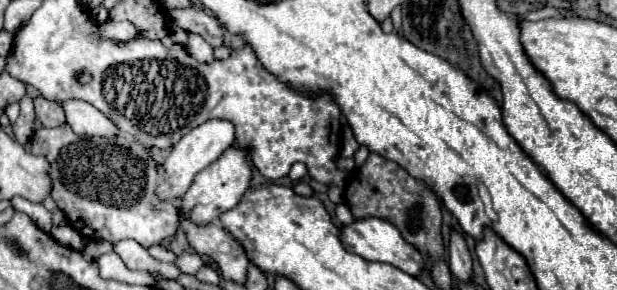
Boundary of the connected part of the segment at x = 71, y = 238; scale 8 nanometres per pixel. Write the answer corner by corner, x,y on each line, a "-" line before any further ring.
72,225
54,227
54,229
50,231
50,235
52,235
60,245
66,245
66,247
72,247
72,249
82,249
82,247
84,247
82,235
80,235

